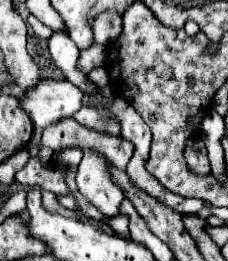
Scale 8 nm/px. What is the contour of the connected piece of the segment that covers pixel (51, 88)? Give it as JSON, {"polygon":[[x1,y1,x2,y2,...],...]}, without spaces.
{"polygon":[[42,78,32,90,24,90,18,102,36,128,46,128,78,112,82,92,66,78]]}

